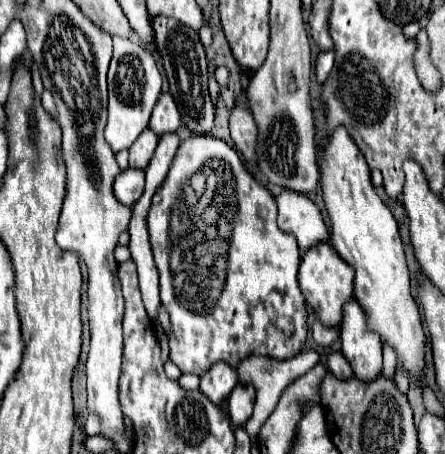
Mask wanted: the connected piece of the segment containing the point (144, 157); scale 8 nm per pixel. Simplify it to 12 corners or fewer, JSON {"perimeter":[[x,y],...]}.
{"perimeter":[[149,128],[129,148],[129,166],[145,170],[159,136]]}

